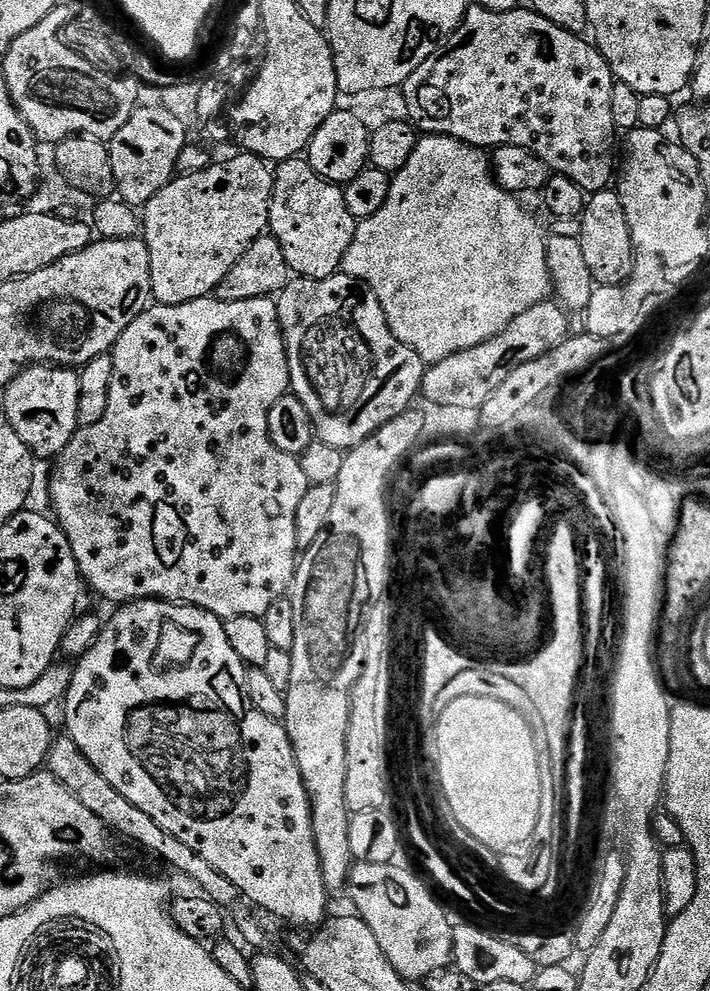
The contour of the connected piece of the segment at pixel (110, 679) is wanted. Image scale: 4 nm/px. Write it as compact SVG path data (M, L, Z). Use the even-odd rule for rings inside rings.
M133 600L119 605L115 611L101 627L94 646L90 646L90 650L86 650L86 654L75 661L68 694L62 701L63 731L76 743L78 750L90 758L90 766L94 766L94 770L98 770L98 774L102 774L102 778L106 778L106 782L110 782L110 786L114 786L114 790L126 798L126 802L134 802L134 806L150 814L150 818L154 818L154 822L158 822L166 834L174 834L174 838L198 850L198 854L202 854L202 858L206 858L206 862L210 862L218 874L226 874L226 878L238 886L249 904L257 909L265 908L270 915L280 920L297 924L300 930L312 930L323 925L329 915L330 885L322 874L312 825L312 803L308 801L302 770L298 768L298 758L283 723L262 714L262 710L249 704L242 687L242 682L248 677L248 668L242 658L234 654L234 646L230 646L230 638L226 638L224 621L193 604L173 604L170 600Z

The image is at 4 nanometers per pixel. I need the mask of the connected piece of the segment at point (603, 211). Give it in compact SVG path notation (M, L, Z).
M605 190L591 193L584 206L584 215L578 221L578 237L582 255L597 285L622 284L632 275L632 239L626 222L626 210L622 210L620 193Z

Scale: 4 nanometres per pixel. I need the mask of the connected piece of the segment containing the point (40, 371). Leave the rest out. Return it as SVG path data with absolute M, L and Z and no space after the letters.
M34 364L19 372L7 388L3 389L4 404L2 411L14 426L14 434L26 442L33 457L41 461L51 461L62 454L74 438L78 422L78 382L79 371L51 364Z

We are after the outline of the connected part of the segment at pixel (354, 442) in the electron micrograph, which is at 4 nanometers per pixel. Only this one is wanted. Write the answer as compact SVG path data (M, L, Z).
M337 274L321 280L293 279L279 293L276 309L280 315L280 328L285 341L300 340L300 356L304 359L304 372L320 400L304 400L312 415L315 435L345 450L356 448L370 434L374 434L390 418L409 411L412 399L421 395L426 365L410 346L406 346L390 330L386 314L374 294L374 290L358 278Z

